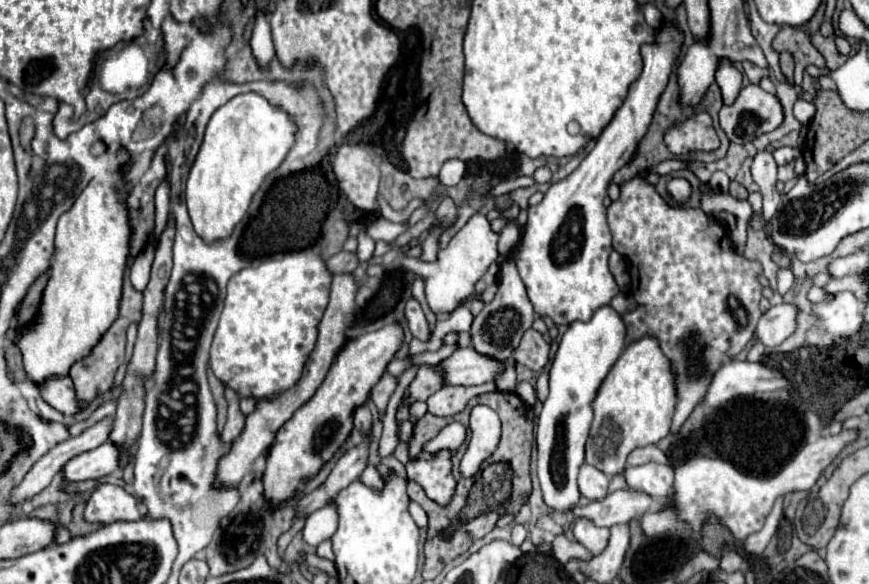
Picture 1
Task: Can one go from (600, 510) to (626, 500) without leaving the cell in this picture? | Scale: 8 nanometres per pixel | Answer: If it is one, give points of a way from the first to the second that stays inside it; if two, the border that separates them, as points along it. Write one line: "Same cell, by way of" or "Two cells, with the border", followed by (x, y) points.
Same cell, by way of (604, 506)

